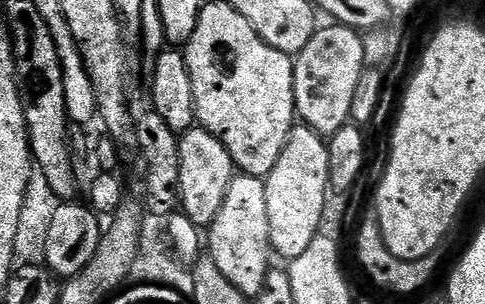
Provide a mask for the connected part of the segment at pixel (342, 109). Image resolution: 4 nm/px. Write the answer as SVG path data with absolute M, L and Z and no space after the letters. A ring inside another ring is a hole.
M328 22L328 25L317 27L314 38L304 44L304 49L295 53L296 66L296 103L309 125L324 134L334 134L342 125L353 119L352 107L354 96L358 91L358 82L366 67L364 57L364 39L357 29L349 24Z

